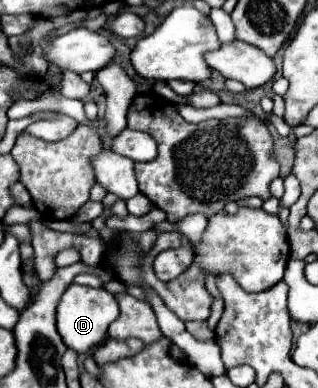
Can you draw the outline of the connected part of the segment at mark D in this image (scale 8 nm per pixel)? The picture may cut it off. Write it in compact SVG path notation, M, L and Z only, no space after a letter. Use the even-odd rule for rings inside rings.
M71 284L63 292L61 302L57 306L57 332L67 348L73 348L75 352L87 352L103 340L109 324L117 316L119 316L119 306L111 292L107 292L105 288L87 288Z

